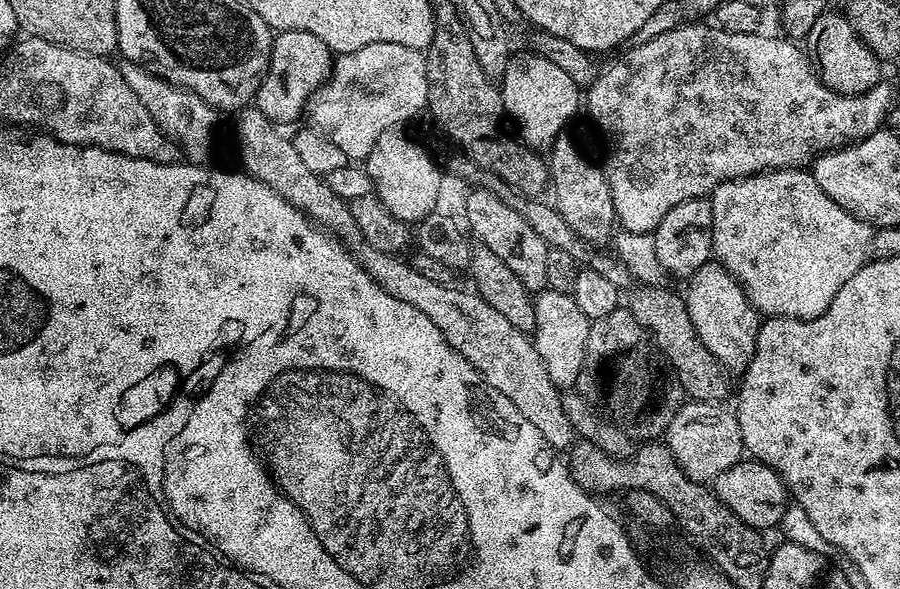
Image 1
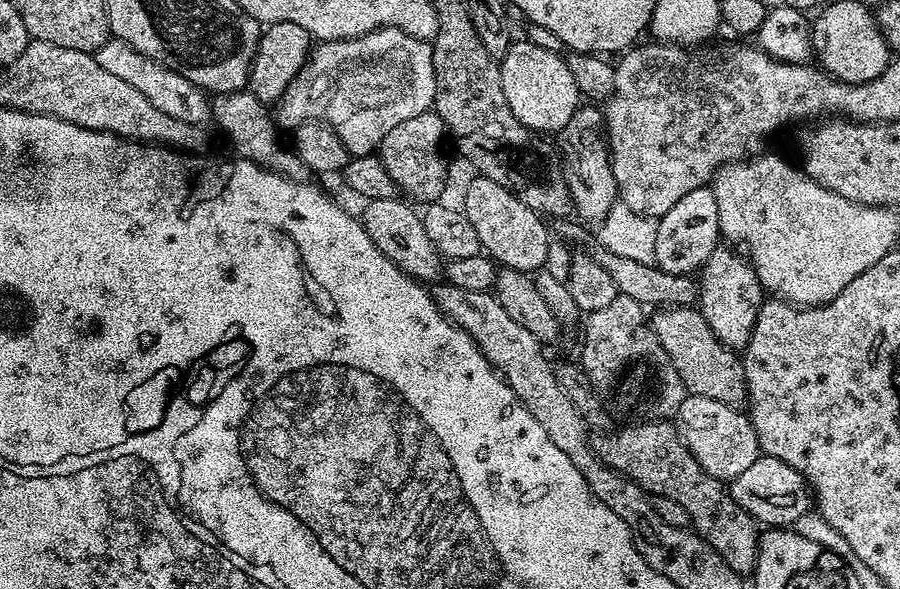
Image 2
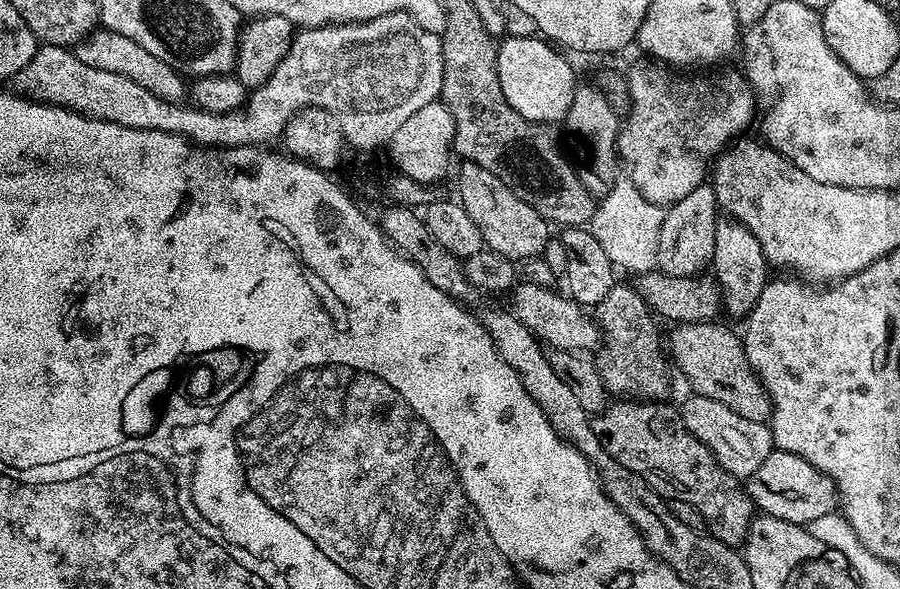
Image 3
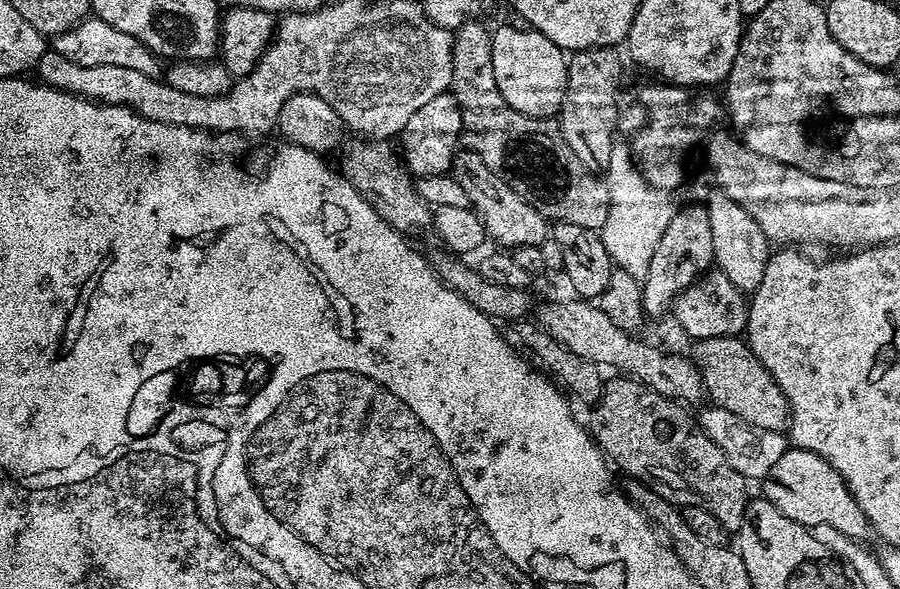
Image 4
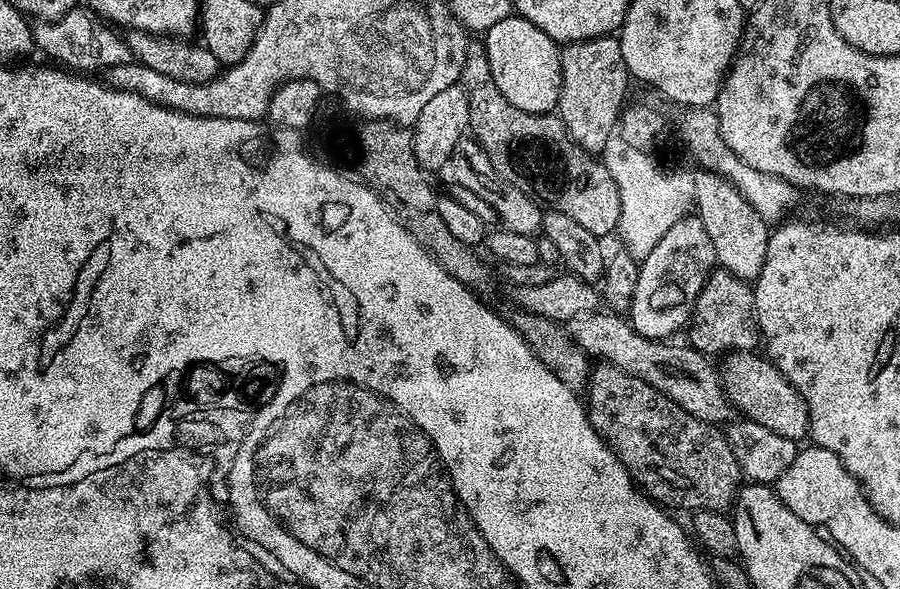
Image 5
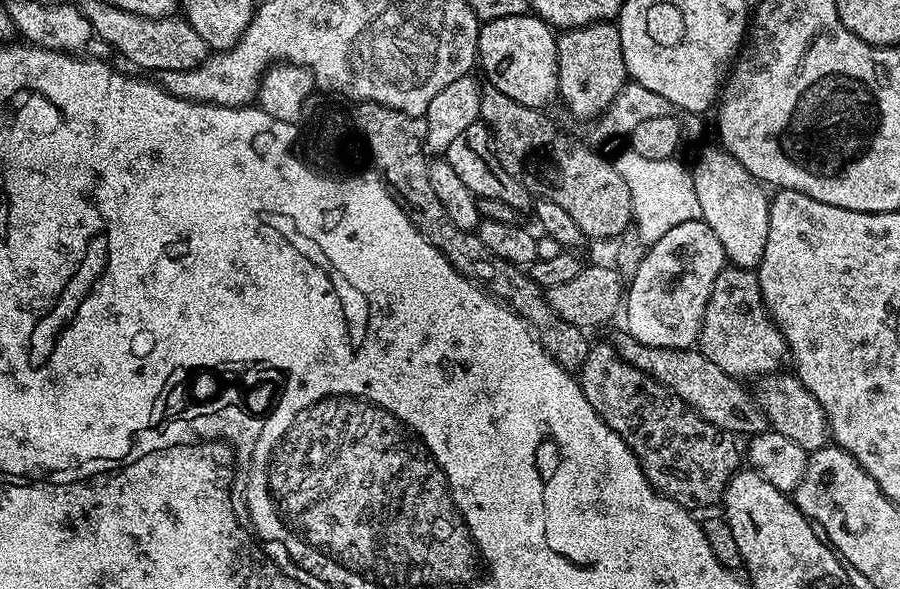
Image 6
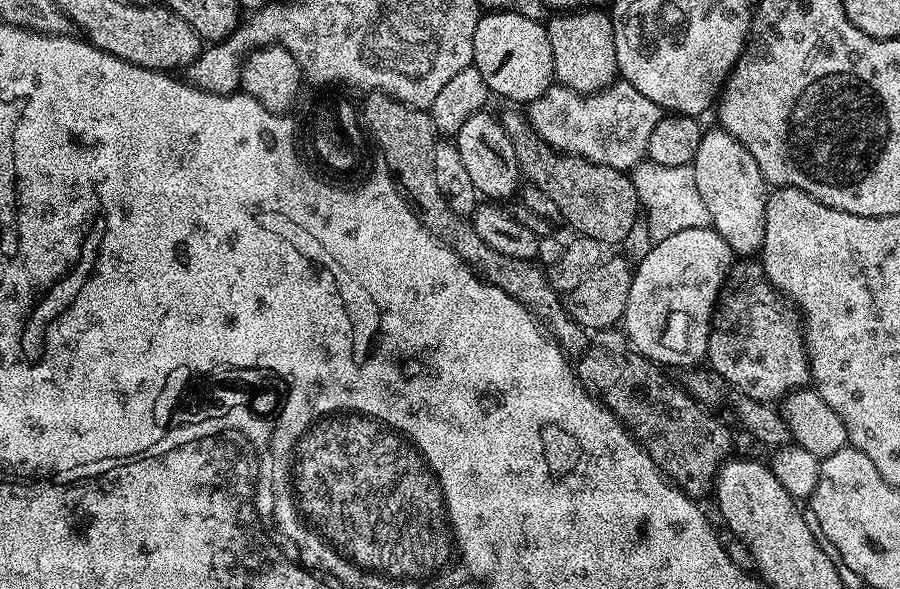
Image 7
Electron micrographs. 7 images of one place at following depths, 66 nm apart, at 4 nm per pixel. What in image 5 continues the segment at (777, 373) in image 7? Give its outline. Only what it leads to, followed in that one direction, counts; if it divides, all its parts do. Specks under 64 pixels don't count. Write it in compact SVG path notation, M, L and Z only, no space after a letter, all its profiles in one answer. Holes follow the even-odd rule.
M717 267L708 275L708 280L698 294L692 308L692 319L687 325L687 343L709 358L729 352L751 352L761 343L760 327L756 324L753 285L749 281Z

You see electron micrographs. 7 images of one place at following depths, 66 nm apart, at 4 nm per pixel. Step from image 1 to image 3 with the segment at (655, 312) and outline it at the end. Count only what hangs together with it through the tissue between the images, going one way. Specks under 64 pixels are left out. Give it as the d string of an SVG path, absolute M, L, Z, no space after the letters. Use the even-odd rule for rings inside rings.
M720 323L675 325L671 329L673 332L668 346L666 342L667 351L672 351L671 363L676 363L677 370L688 379L695 395L714 399L727 409L734 410L739 417L748 418L750 422L765 422L770 416L770 401L746 358L741 333L731 332Z

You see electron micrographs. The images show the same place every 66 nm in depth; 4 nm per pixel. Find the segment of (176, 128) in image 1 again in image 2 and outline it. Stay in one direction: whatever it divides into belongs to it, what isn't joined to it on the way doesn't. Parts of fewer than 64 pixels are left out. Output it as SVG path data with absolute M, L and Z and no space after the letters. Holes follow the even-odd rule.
M109 38L94 55L98 66L102 66L102 70L107 70L117 78L122 78L122 82L134 86L134 90L139 90L155 108L162 110L162 114L170 114L170 118L178 118L178 122L187 124L207 125L209 123L209 97L203 88L182 78L182 74L154 62L154 58L146 58L146 54L134 50L134 46L115 38Z

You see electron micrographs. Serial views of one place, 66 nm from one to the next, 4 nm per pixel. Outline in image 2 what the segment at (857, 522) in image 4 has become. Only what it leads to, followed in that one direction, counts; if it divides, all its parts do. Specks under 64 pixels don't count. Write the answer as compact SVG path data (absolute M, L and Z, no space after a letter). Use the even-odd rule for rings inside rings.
M761 454L757 460L727 485L729 494L760 526L792 526L810 508L810 485L804 477L773 456Z

